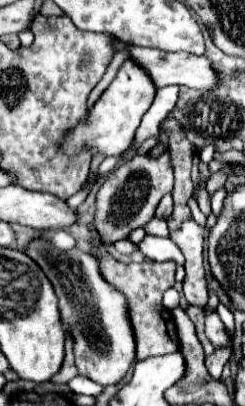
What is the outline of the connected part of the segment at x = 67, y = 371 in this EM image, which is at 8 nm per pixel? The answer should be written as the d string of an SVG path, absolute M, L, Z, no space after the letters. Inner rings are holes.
M67 332L65 334L65 362L61 366L61 372L57 374L57 378L51 378L51 382L55 384L67 384L73 376L77 376L77 368L75 368L75 354L73 354L73 338Z

